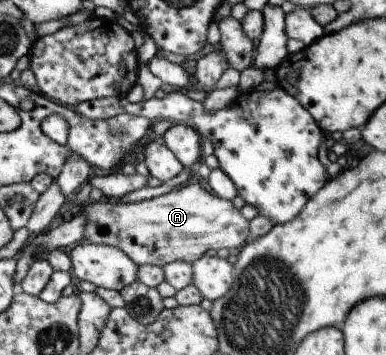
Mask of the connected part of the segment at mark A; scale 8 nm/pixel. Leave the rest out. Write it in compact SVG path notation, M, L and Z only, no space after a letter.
M197 184L176 187L174 191L138 202L120 203L107 199L88 203L83 213L87 220L84 237L89 242L118 247L140 266L153 264L164 267L177 260L185 260L193 264L207 252L215 252L223 247L236 252L248 243L250 234L250 221L243 215L241 209L233 205L233 201L217 195L213 197L211 191Z

